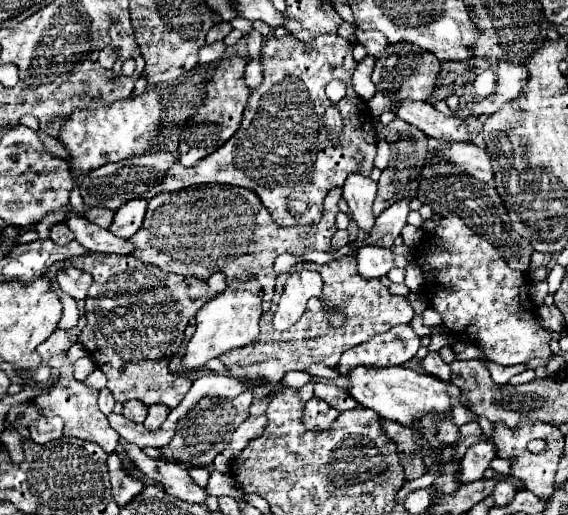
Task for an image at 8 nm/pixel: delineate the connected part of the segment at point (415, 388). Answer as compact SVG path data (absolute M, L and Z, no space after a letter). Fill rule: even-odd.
M356 366L348 374L348 386L346 390L350 396L362 404L364 408L370 408L378 412L386 420L394 420L402 426L414 426L426 410L436 410L438 414L448 414L450 418L450 400L460 398L460 390L452 386L452 382L440 382L438 378L432 378L428 374L420 374L416 370L394 366L394 368L368 368L368 366Z

